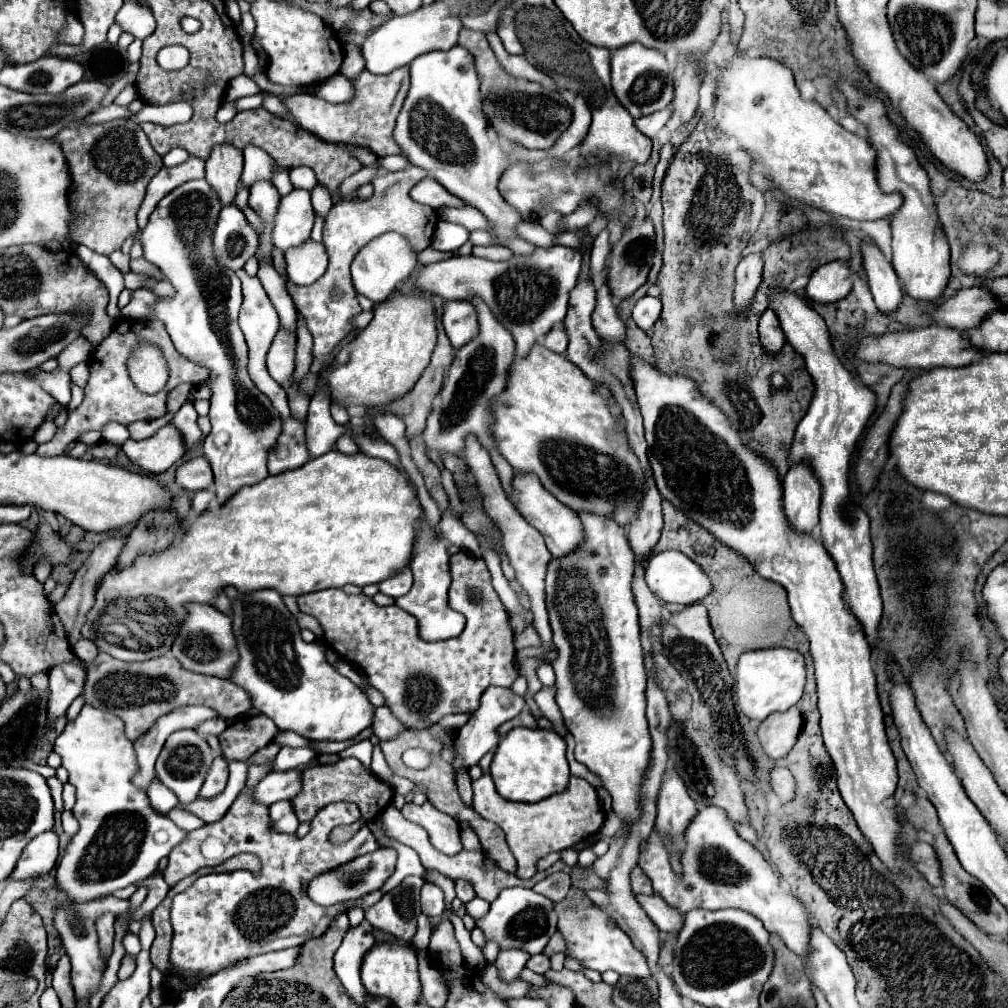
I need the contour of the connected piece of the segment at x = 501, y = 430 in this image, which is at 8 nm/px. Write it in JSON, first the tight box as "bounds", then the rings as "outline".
{"bounds":[494,344,646,528],"outline":[[[536,344],[526,358],[514,358],[514,368],[506,390],[494,400],[494,440],[500,454],[514,470],[536,474],[540,484],[574,512],[610,516],[622,528],[628,528],[640,512],[646,494],[646,474],[634,450],[628,444],[624,424],[612,416],[608,400],[596,392],[596,384],[582,374],[566,356],[550,352]]]}

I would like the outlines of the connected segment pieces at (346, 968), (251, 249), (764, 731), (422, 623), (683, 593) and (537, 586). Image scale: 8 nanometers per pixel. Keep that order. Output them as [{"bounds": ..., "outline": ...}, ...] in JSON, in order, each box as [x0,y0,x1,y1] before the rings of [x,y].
[{"bounds":[334,920,376,1006],"outline":[[[362,920],[358,926],[350,928],[342,940],[342,946],[334,954],[334,972],[344,984],[346,992],[360,1004],[366,1006],[366,988],[360,982],[360,962],[362,956],[376,944],[372,926]]]},{"bounds":[214,204,258,270],"outline":[[[234,204],[224,206],[214,228],[214,252],[234,270],[240,270],[248,258],[256,254],[258,236],[246,216]]]},{"bounds":[758,706,802,760],"outline":[[[792,706],[786,712],[770,714],[758,728],[758,738],[766,754],[774,760],[784,758],[802,730],[802,712]]]},{"bounds":[396,520,464,642],"outline":[[[422,520],[422,526],[416,532],[418,534],[414,538],[412,562],[410,562],[412,574],[414,574],[414,586],[406,596],[396,598],[396,604],[418,620],[418,636],[422,640],[440,642],[440,640],[456,638],[462,634],[464,616],[448,606],[448,588],[452,582],[450,564],[448,564],[450,562],[450,554],[448,554],[450,542],[436,528],[432,528],[426,520]]]},{"bounds":[646,550,714,606],"outline":[[[674,550],[650,556],[650,560],[646,564],[646,580],[648,580],[648,586],[652,588],[652,592],[656,592],[664,602],[674,602],[674,604],[684,604],[684,606],[704,600],[714,588],[710,576],[694,560],[690,560],[686,554],[674,552]]]},{"bounds":[466,440,552,650],"outline":[[[466,440],[466,464],[472,472],[472,476],[476,478],[476,486],[478,490],[482,492],[484,496],[484,510],[486,514],[492,518],[492,520],[498,520],[502,524],[502,530],[504,530],[504,550],[506,554],[510,556],[512,560],[512,566],[516,570],[516,580],[518,584],[528,592],[530,600],[532,600],[532,626],[536,628],[540,640],[542,640],[542,648],[546,650],[552,650],[552,628],[548,624],[548,610],[546,610],[546,604],[544,604],[544,580],[546,580],[546,566],[548,562],[552,560],[548,548],[544,546],[544,540],[540,536],[540,532],[536,528],[532,528],[516,510],[514,506],[506,500],[506,494],[500,486],[500,480],[498,480],[498,474],[494,472],[494,466],[490,464],[490,456],[488,452],[474,440]]]}]

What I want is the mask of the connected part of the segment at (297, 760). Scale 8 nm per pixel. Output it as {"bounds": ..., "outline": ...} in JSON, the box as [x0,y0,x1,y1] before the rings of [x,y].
{"bounds":[274,748,318,770],"outline":[[[282,748],[274,760],[274,770],[308,766],[312,760],[316,760],[316,756],[318,754],[312,748]]]}

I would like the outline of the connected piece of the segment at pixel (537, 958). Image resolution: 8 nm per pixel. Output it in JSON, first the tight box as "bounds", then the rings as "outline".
{"bounds":[526,954,550,974],"outline":[[[534,954],[534,956],[530,956],[526,968],[534,970],[534,972],[538,972],[538,974],[544,974],[544,972],[550,968],[550,960],[548,960],[544,954]]]}

